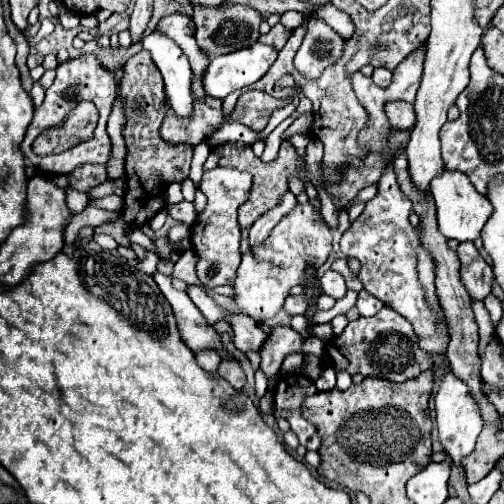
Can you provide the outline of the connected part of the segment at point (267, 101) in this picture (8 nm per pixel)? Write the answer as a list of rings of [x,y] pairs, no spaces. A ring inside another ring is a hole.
[[[244,92],[240,96],[234,112],[230,114],[230,120],[248,126],[254,132],[260,132],[260,130],[266,128],[272,110],[276,110],[276,108],[280,108],[280,106],[289,102],[290,99],[272,98],[264,92]]]

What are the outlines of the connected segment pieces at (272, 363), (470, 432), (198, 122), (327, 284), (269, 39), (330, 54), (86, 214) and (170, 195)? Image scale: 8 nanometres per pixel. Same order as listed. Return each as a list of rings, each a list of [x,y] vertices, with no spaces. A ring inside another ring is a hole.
[[[274,326],[268,334],[268,338],[264,340],[264,346],[260,348],[260,368],[266,372],[268,382],[270,382],[270,390],[274,390],[276,382],[278,382],[278,372],[282,366],[282,360],[288,354],[300,352],[302,350],[302,338],[298,332],[294,332],[290,326]]]
[[[444,362],[442,368],[444,368],[444,376],[442,376],[442,382],[440,382],[436,398],[434,398],[438,436],[440,436],[440,442],[444,446],[444,452],[452,454],[454,464],[458,468],[462,468],[460,466],[460,458],[464,458],[464,456],[468,456],[468,452],[472,452],[472,448],[476,444],[476,438],[478,438],[480,428],[484,426],[484,422],[482,422],[482,416],[480,416],[480,406],[472,398],[470,388],[460,378],[456,378],[456,374],[452,372],[452,368],[450,368],[448,362]]]
[[[194,96],[194,110],[188,118],[176,118],[176,114],[170,110],[166,102],[166,118],[162,122],[160,134],[170,144],[190,144],[196,146],[204,142],[208,136],[212,136],[214,130],[218,130],[226,118],[222,116],[222,100],[204,96]]]
[[[328,270],[322,278],[320,278],[320,286],[322,286],[322,292],[326,292],[328,296],[340,300],[344,294],[346,294],[346,282],[342,278],[342,274],[334,272],[334,270]]]
[[[276,24],[268,34],[262,34],[258,40],[260,40],[260,42],[264,42],[264,44],[274,46],[276,50],[280,50],[280,48],[286,44],[286,40],[288,40],[290,36],[292,36],[292,30],[284,28],[282,24]]]
[[[308,16],[304,20],[304,26],[306,36],[296,54],[294,66],[300,74],[314,80],[324,72],[324,68],[328,68],[336,62],[336,58],[342,56],[344,40],[338,36],[336,30],[332,30],[324,20],[316,16]]]
[[[88,204],[88,206],[84,208],[84,212],[80,212],[80,214],[72,216],[72,222],[68,224],[68,228],[66,228],[66,234],[64,234],[64,238],[66,238],[66,244],[72,244],[72,242],[76,240],[76,236],[78,236],[78,230],[80,230],[82,226],[92,226],[92,228],[96,228],[96,226],[100,226],[100,224],[114,222],[118,216],[120,216],[120,212],[102,210],[102,208],[96,208],[94,204]]]
[[[172,182],[172,184],[168,184],[166,186],[166,190],[164,190],[164,202],[166,202],[166,206],[164,208],[170,208],[170,206],[174,206],[174,204],[178,204],[178,202],[182,202],[184,198],[182,198],[182,192],[180,192],[180,184],[178,182]]]

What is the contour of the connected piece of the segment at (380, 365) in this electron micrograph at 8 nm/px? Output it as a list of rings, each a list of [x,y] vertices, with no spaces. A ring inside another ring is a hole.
[[[382,308],[376,316],[370,318],[358,318],[346,326],[342,336],[334,338],[326,346],[326,354],[332,360],[332,370],[324,370],[322,376],[314,382],[316,390],[332,390],[334,388],[334,376],[338,370],[348,370],[350,374],[362,374],[362,376],[376,376],[390,382],[404,382],[410,378],[416,378],[418,374],[426,372],[432,366],[430,354],[418,348],[416,336],[412,332],[412,324],[398,316],[398,312],[392,312],[392,308]]]

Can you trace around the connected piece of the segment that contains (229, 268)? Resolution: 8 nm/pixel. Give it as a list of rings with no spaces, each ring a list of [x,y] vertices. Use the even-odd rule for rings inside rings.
[[[214,168],[204,172],[202,182],[198,186],[206,198],[208,204],[204,212],[194,220],[190,226],[190,240],[194,246],[194,252],[198,256],[196,272],[200,282],[206,288],[216,288],[234,282],[236,270],[242,260],[240,252],[240,224],[238,224],[238,208],[248,200],[252,190],[252,174],[238,170],[238,168]]]

